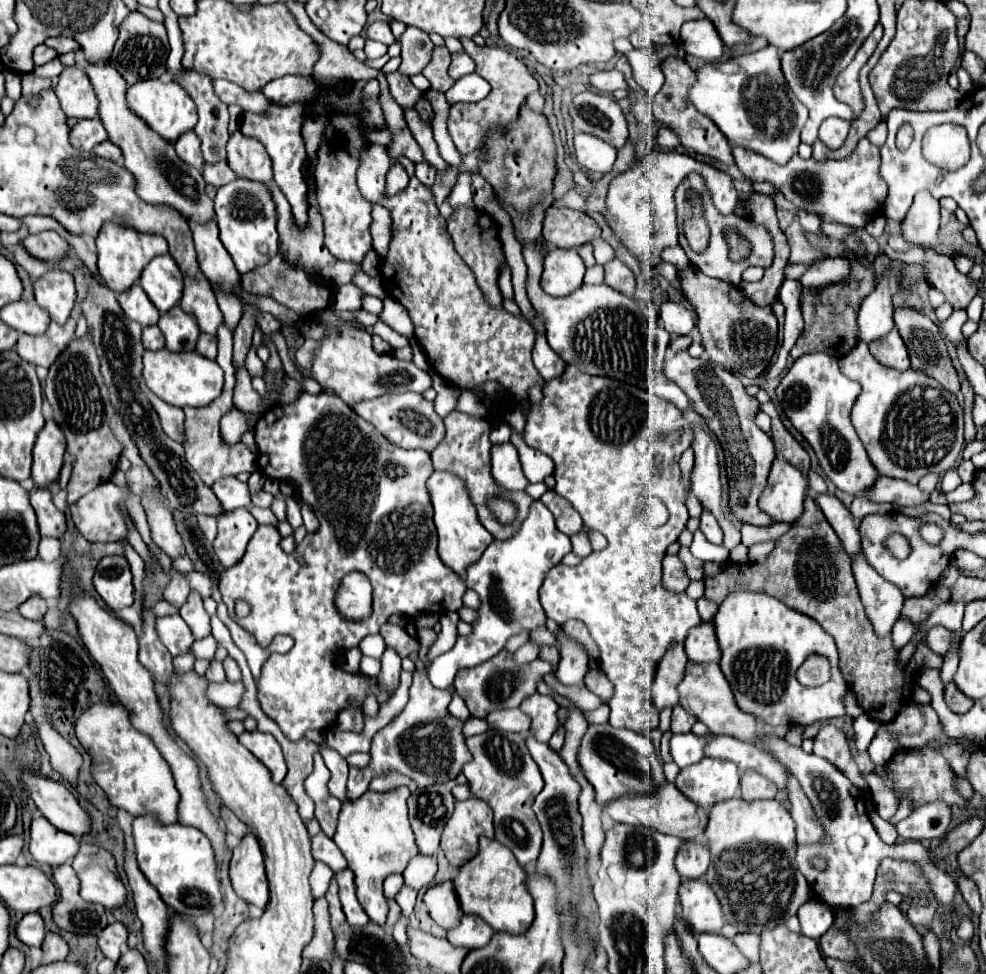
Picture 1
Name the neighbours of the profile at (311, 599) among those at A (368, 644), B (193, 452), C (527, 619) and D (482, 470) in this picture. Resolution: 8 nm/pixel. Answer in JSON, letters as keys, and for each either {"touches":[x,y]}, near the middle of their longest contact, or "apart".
{"A":{"touches":[365,636]},"B":{"touches":[257,461]},"C":{"touches":[465,582]},"D":{"touches":[430,460]}}

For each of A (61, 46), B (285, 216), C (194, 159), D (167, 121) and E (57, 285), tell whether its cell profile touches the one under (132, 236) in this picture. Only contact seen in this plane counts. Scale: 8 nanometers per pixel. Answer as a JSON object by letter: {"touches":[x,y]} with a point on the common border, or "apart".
{"A":"apart","B":"apart","C":"apart","D":"apart","E":"apart"}

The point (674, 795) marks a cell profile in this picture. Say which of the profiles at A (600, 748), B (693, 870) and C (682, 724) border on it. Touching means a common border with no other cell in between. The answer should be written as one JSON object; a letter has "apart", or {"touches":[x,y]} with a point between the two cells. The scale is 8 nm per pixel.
{"A":{"touches":[634,796]},"B":{"touches":[692,839]},"C":"apart"}

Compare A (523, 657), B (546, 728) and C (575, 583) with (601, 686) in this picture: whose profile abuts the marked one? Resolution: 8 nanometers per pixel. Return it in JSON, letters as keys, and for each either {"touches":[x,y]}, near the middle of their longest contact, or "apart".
{"A":"apart","B":"apart","C":{"touches":[609,681]}}

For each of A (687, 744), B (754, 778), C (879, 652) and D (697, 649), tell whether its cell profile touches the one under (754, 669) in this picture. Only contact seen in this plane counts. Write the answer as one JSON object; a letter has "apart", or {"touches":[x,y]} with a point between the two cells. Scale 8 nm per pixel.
{"A":"apart","B":"apart","C":{"touches":[804,614]},"D":{"touches":[717,641]}}

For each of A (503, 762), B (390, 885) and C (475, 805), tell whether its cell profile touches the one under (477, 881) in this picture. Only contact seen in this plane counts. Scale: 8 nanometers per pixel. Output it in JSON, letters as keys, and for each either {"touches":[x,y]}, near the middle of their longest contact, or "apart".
{"A":{"touches":[511,851]},"B":"apart","C":{"touches":[478,848]}}

